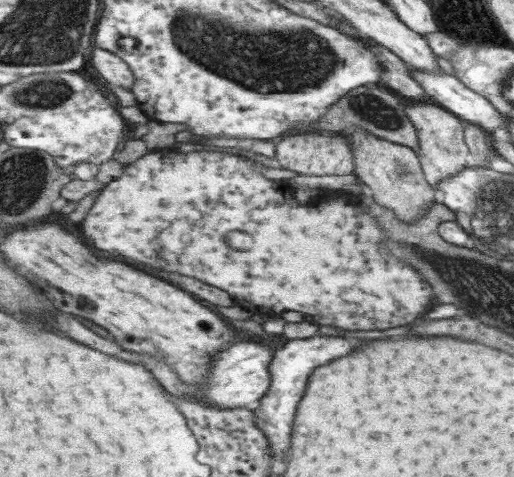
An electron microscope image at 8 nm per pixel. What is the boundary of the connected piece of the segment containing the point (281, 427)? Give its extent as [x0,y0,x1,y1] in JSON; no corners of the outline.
[253,337,366,459]

